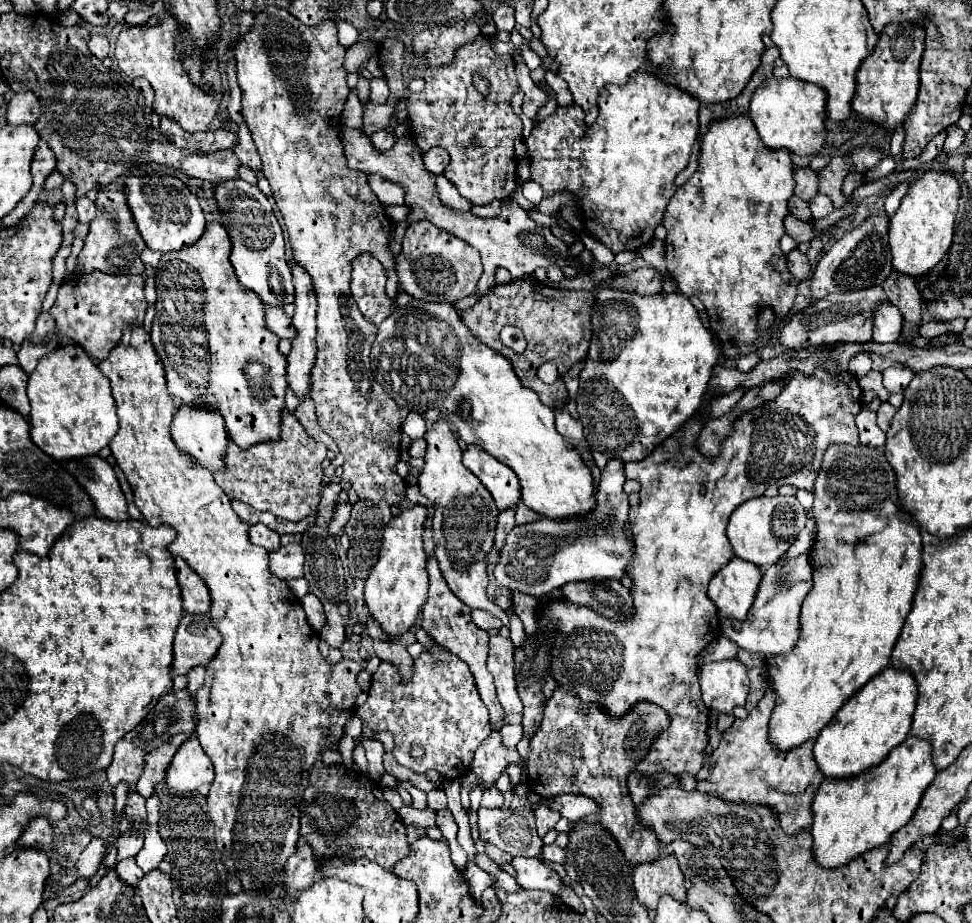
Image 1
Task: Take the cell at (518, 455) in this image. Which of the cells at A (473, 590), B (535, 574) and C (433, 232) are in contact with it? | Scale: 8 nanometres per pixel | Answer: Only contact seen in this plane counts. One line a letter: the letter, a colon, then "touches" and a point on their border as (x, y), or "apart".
A: touches (448, 421)
B: touches (575, 516)
C: touches (433, 301)

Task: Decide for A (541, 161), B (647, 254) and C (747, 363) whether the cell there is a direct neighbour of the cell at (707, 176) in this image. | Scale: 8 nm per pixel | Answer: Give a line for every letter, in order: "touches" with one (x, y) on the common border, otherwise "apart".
A: touches (667, 203)
B: touches (664, 258)
C: touches (748, 354)

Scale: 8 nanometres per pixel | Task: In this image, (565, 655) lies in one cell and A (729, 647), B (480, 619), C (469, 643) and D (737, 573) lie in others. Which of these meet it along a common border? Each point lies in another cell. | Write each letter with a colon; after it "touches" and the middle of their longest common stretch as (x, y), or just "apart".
A: touches (703, 649)
B: apart
C: apart
D: touches (709, 583)

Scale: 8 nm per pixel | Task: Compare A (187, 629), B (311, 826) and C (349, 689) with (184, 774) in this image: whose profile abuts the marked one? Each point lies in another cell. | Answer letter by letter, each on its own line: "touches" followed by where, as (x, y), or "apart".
A: apart
B: apart
C: touches (206, 755)

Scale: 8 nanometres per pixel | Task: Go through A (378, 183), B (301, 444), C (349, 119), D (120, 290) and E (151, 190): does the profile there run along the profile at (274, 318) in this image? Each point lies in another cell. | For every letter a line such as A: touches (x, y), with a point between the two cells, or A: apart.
A: apart
B: apart
C: apart
D: apart
E: apart

